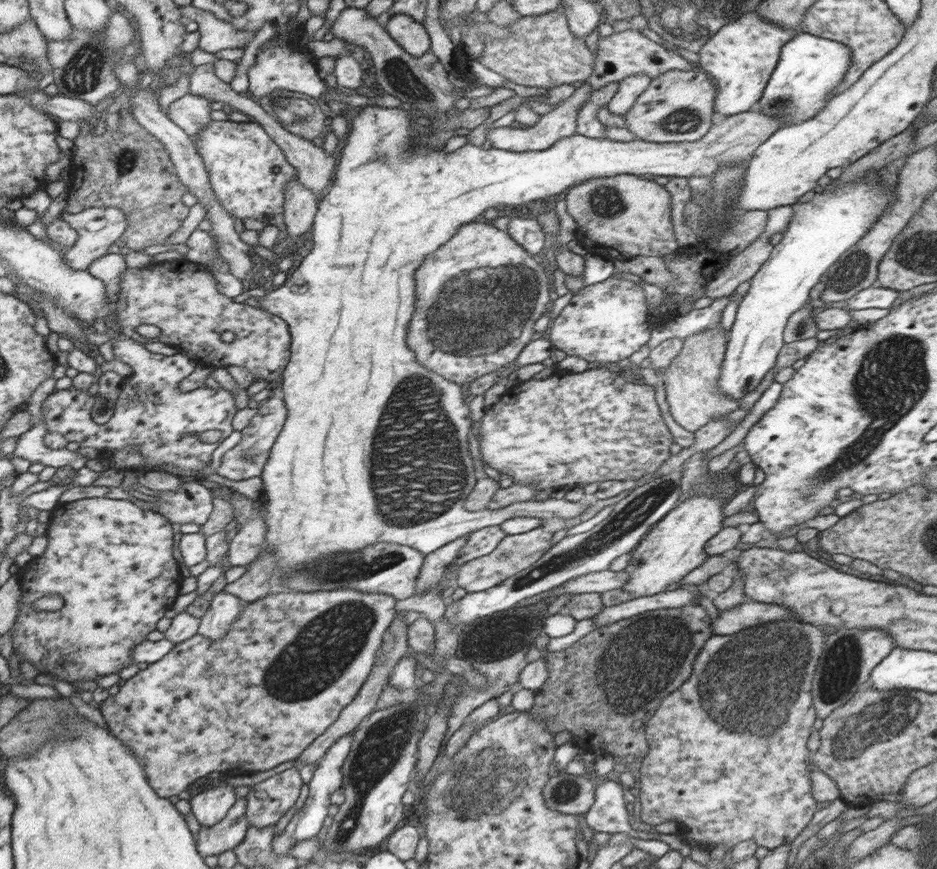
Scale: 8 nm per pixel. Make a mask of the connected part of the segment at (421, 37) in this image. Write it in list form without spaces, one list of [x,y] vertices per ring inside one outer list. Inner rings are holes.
[[[395,14],[385,26],[391,37],[400,47],[414,58],[420,58],[431,49],[424,23],[416,22],[411,16]]]

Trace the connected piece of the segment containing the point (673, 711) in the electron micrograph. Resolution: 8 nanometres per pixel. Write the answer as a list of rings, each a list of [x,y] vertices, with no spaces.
[[[776,620],[765,622],[758,626],[746,628],[733,635],[714,635],[704,643],[698,658],[694,662],[692,676],[674,692],[668,694],[652,715],[645,726],[645,738],[649,749],[639,763],[640,781],[640,823],[662,824],[662,822],[676,822],[680,833],[688,834],[698,846],[714,849],[720,844],[732,848],[740,842],[753,840],[758,847],[773,849],[780,845],[791,843],[806,826],[812,816],[817,812],[817,802],[812,794],[811,771],[808,770],[808,760],[812,759],[812,752],[808,749],[808,738],[816,722],[813,708],[812,679],[815,675],[825,642],[822,626],[797,620]]]

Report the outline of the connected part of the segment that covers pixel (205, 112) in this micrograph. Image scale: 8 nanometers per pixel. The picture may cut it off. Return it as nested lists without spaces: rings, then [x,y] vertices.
[[[188,93],[169,106],[166,116],[192,138],[196,138],[206,125],[210,125],[211,104],[212,100],[208,98]]]

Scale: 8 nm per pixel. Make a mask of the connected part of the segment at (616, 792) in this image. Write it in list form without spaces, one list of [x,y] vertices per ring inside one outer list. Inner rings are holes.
[[[602,779],[595,788],[595,802],[585,814],[594,832],[630,832],[631,806],[624,800],[624,787],[618,781]]]

